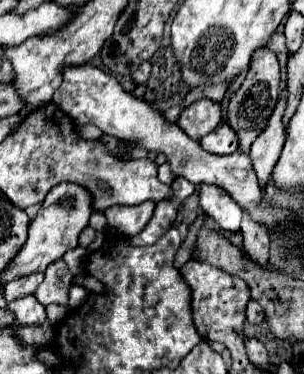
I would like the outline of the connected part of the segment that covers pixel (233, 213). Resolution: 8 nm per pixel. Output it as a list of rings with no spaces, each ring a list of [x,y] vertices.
[[[199,184],[199,204],[201,208],[215,220],[217,226],[225,230],[239,230],[241,224],[241,208],[235,204],[235,200],[215,184]]]

